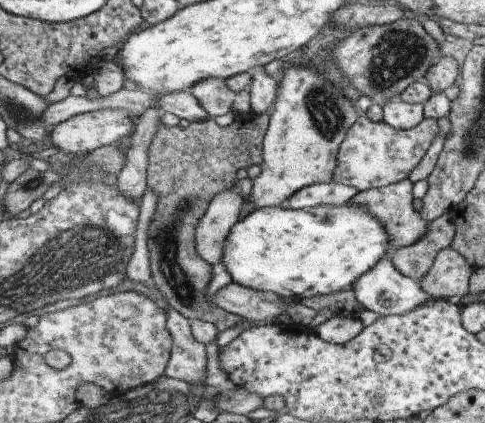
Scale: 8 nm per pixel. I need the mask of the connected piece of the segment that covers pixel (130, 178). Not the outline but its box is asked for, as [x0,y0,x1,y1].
[116,109,161,204]

